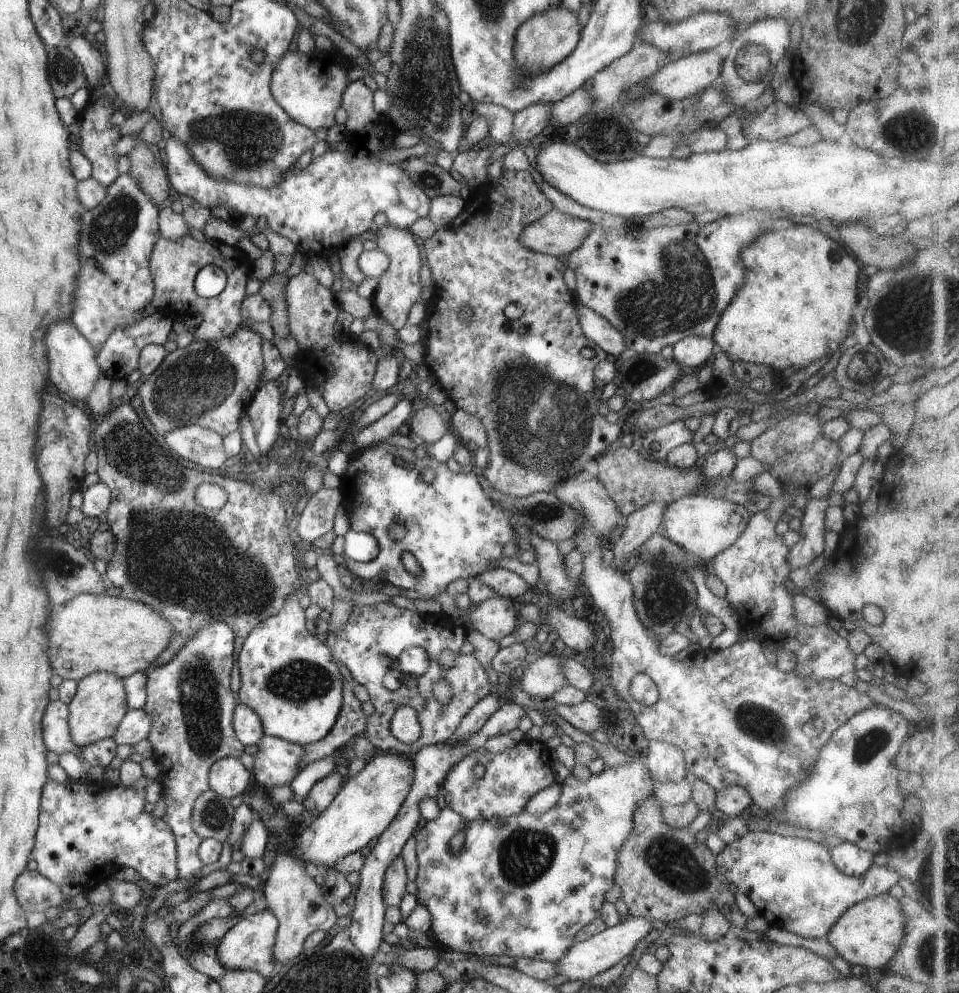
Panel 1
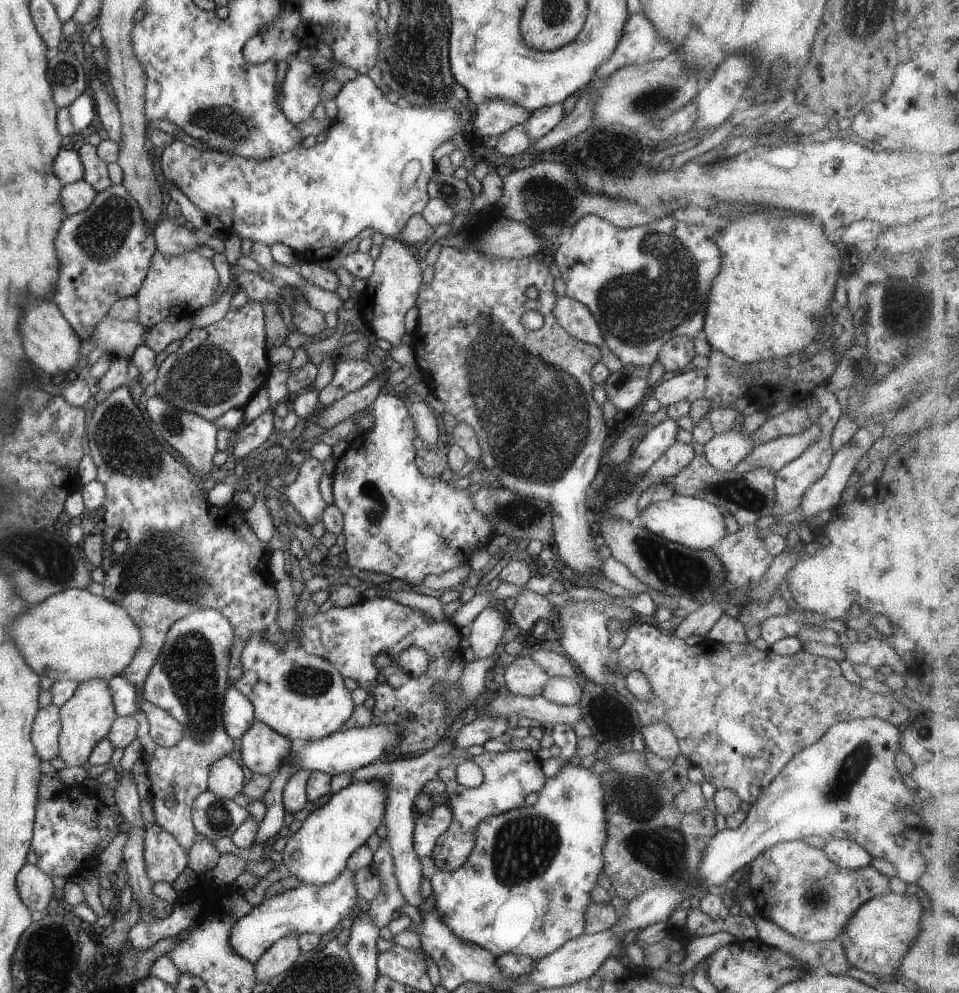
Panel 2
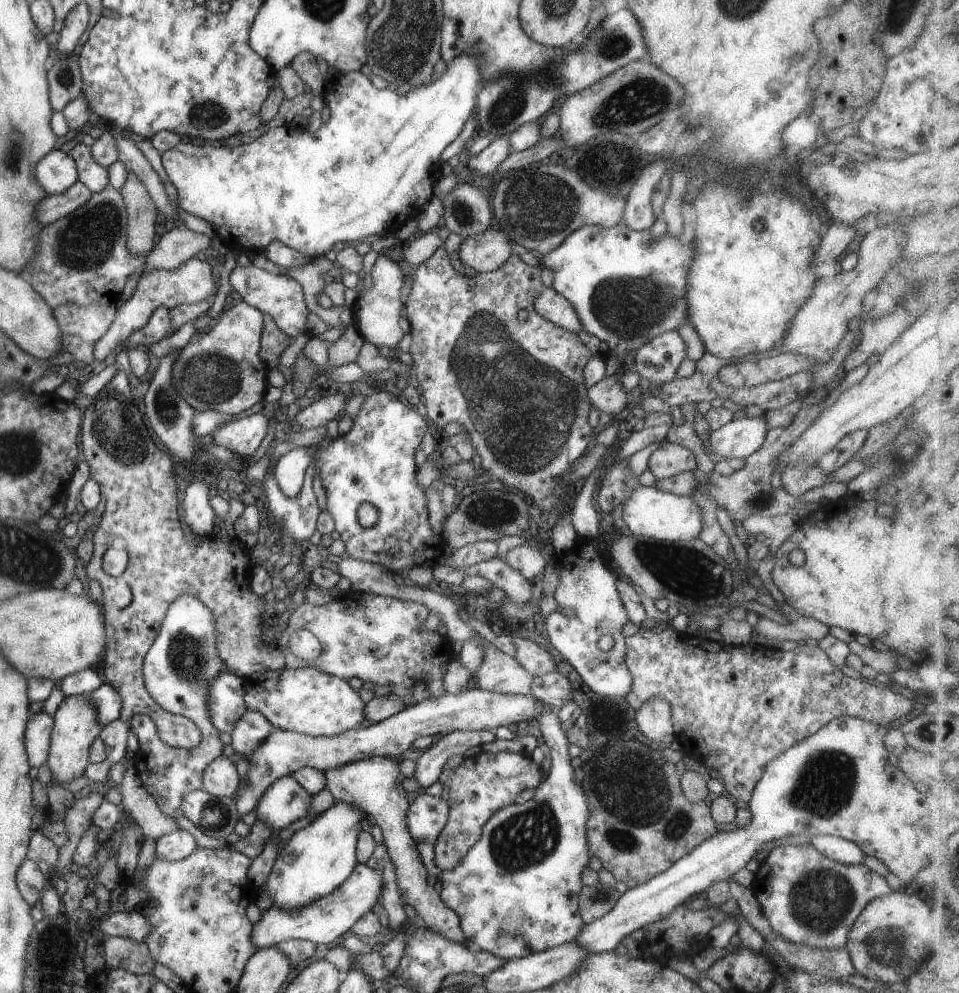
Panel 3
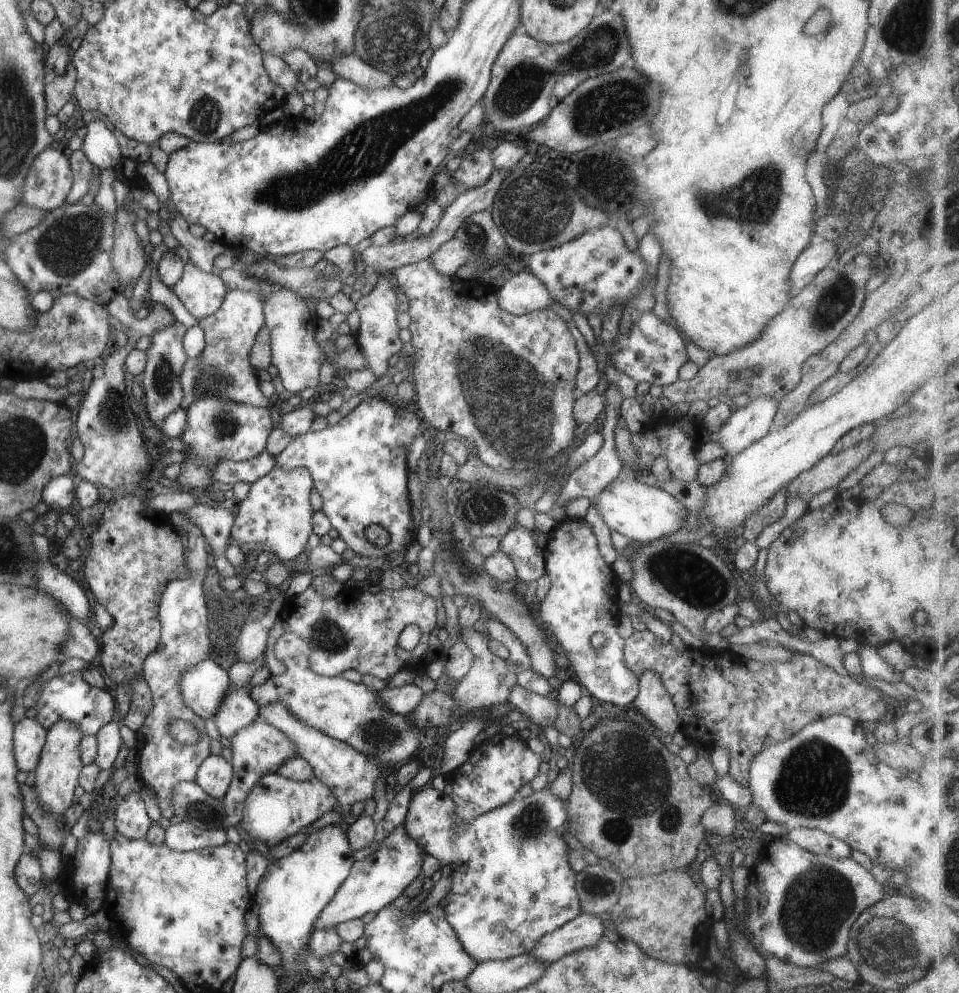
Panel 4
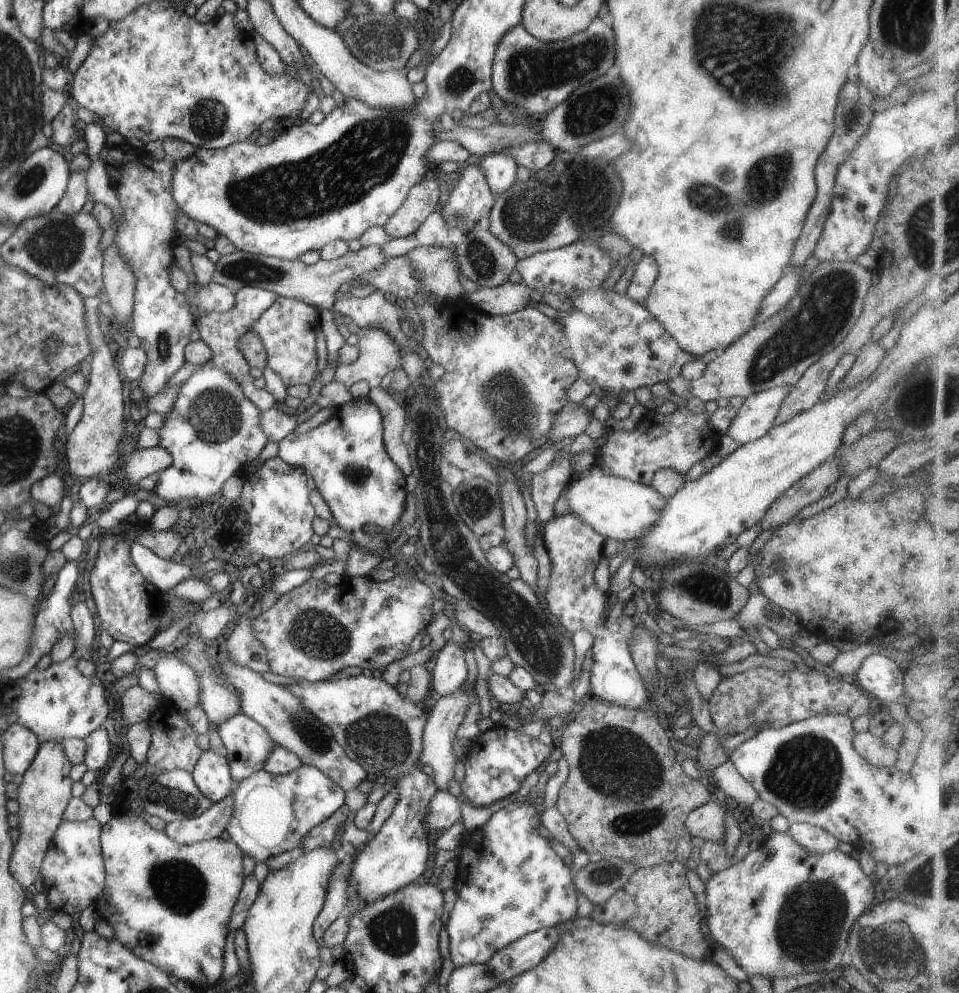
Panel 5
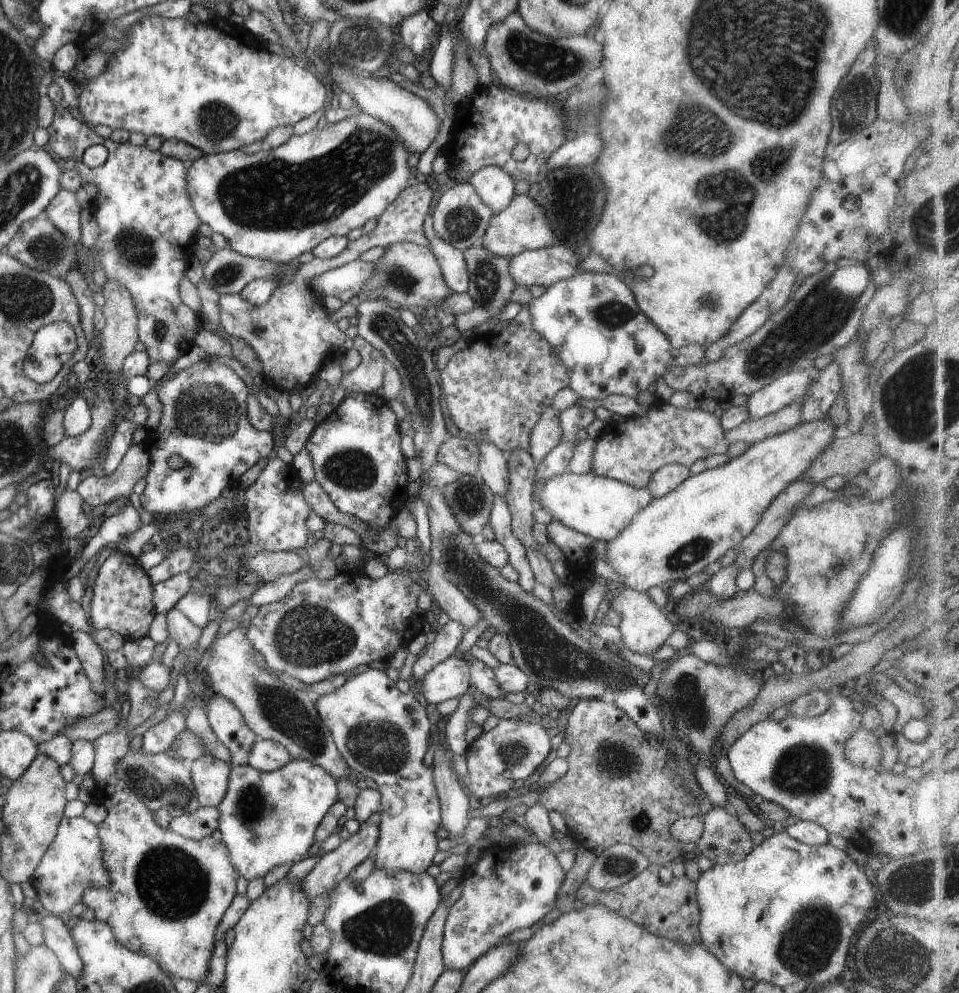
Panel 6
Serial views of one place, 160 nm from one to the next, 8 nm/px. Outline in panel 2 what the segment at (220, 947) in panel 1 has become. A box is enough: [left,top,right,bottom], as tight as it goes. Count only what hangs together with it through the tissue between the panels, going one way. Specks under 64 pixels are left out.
[229,868,359,965]

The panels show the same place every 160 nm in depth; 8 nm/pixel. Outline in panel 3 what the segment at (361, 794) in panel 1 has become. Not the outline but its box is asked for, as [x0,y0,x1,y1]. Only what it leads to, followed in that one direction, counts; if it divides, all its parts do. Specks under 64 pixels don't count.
[260,801,367,910]

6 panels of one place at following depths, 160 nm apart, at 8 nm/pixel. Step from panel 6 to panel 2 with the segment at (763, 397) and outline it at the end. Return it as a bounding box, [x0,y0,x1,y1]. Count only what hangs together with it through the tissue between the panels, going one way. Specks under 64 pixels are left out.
[703,431,751,471]

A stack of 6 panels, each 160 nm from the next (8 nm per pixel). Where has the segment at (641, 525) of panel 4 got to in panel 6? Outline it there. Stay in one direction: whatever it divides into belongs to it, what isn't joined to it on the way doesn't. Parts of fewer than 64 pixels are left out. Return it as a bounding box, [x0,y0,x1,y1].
[535,470,653,539]

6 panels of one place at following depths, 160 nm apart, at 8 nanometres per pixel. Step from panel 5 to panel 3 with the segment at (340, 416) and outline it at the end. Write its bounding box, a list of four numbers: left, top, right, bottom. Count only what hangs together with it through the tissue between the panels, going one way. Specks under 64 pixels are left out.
[272,391,445,574]

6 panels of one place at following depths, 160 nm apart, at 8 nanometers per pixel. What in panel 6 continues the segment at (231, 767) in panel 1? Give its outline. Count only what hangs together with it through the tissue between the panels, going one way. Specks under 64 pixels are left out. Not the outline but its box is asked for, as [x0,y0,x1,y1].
[190,753,231,807]

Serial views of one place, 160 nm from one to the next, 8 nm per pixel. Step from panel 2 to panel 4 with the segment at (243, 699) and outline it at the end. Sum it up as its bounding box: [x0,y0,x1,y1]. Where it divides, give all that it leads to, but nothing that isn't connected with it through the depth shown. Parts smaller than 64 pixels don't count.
[179,659,231,720]

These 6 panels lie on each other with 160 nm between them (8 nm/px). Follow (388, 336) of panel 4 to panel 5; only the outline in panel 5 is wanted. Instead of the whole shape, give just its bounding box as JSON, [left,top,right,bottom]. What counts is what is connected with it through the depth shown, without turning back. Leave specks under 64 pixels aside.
[334,328,402,388]

